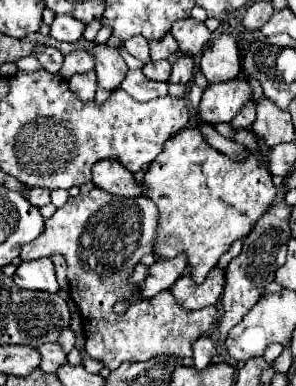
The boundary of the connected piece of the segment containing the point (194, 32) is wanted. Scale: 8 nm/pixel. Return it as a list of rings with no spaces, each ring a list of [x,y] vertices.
[[[194,18],[174,22],[170,34],[176,38],[178,48],[192,56],[198,56],[206,48],[212,36],[212,32],[204,26],[204,22],[198,22]]]

